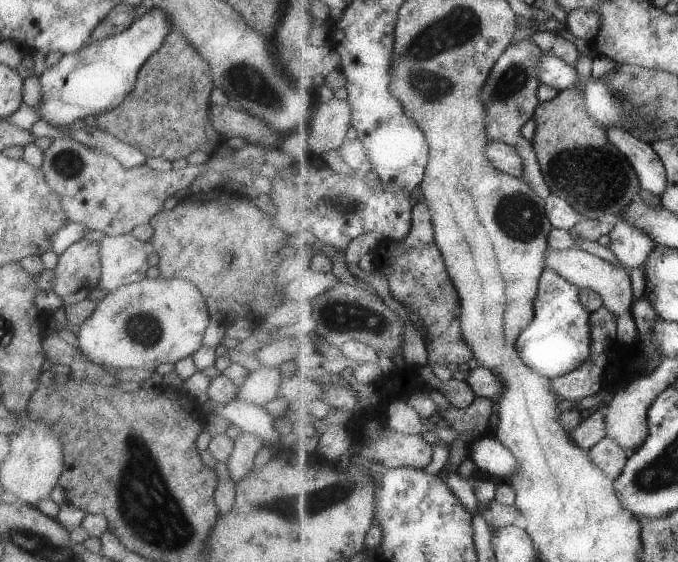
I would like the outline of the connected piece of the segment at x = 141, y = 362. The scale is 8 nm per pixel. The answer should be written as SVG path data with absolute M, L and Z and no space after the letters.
M175 277L145 278L111 290L103 300L97 302L91 316L78 327L76 348L87 361L109 370L155 370L162 363L175 364L187 356L192 356L202 346L201 340L210 317L200 292L189 280Z

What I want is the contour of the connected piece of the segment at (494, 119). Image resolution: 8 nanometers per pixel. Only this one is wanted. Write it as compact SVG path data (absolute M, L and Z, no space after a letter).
M531 37L510 45L501 59L497 60L497 64L493 66L489 79L481 90L481 100L487 110L487 136L489 136L489 140L491 143L503 142L503 144L517 150L517 154L523 160L523 172L525 172L523 180L531 188L535 188L535 192L541 198L546 199L547 196L551 196L552 191L543 177L534 142L523 136L523 127L531 118L534 118L537 108L541 104L537 98L537 92L542 84L541 80L537 78L537 70L535 70L535 58L541 52L542 49L536 42L533 42Z

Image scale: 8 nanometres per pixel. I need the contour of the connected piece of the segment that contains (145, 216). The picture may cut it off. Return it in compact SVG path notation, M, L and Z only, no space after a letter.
M55 138L51 140L49 147L42 152L43 163L41 172L44 180L59 198L59 206L65 212L71 223L83 224L87 229L100 231L103 235L115 236L130 233L138 225L149 223L149 220L159 213L164 200L173 196L177 191L188 188L195 178L206 173L205 163L199 166L188 165L183 170L156 171L149 166L135 166L135 168L124 168L113 160L111 156L97 152L93 148L87 148L71 138Z

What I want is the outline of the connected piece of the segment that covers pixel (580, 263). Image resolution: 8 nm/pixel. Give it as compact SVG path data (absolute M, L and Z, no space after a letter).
M549 245L547 248L547 260L545 260L545 268L555 270L557 274L561 274L563 278L569 280L571 284L575 284L579 289L591 288L594 292L599 292L604 299L604 306L607 310L611 310L613 316L619 316L619 324L627 328L633 324L634 318L633 305L635 295L633 295L632 274L629 270L615 266L607 260L594 256L583 250L582 247L565 248L565 250L557 250Z

